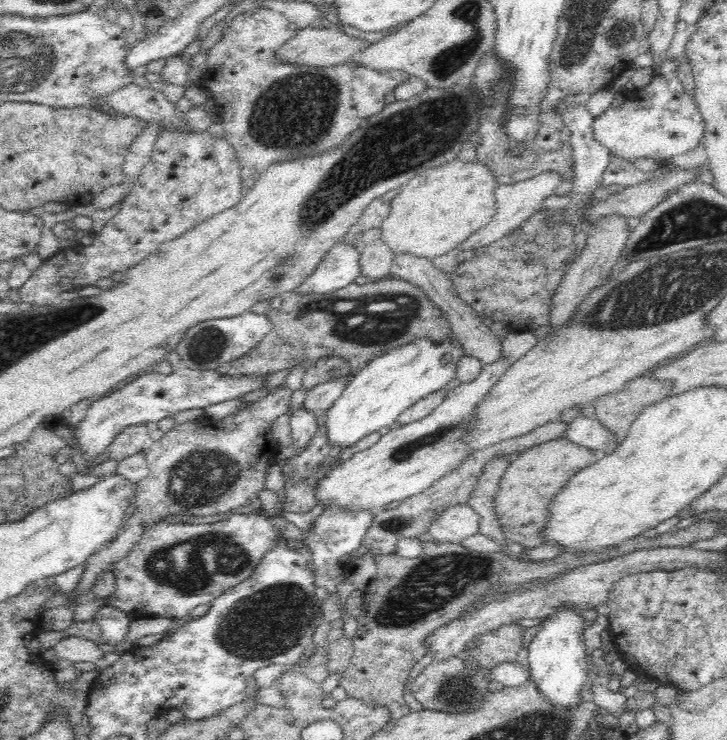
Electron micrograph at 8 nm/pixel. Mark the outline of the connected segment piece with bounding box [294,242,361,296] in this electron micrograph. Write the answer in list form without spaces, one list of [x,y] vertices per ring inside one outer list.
[[[338,242],[294,291],[301,296],[328,294],[354,283],[354,279],[361,275],[360,271],[359,252],[355,245]]]

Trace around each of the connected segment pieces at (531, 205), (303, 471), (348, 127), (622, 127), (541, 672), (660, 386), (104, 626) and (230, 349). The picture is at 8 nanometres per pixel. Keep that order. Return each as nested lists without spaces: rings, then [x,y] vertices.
[[[544,171],[535,177],[531,176],[529,179],[523,179],[520,182],[503,184],[496,187],[495,201],[498,207],[496,208],[496,215],[492,216],[490,224],[478,229],[478,232],[472,234],[468,240],[464,240],[458,247],[462,247],[462,250],[472,252],[476,248],[486,247],[500,240],[500,238],[508,235],[516,228],[520,228],[524,222],[528,221],[542,208],[544,200],[554,194],[554,190],[562,184],[562,181],[560,173],[556,171]]]
[[[325,412],[316,413],[316,420],[318,423],[318,430],[316,434],[310,439],[310,442],[299,452],[299,455],[293,456],[286,461],[286,464],[281,465],[281,472],[284,479],[284,486],[280,490],[285,496],[283,502],[283,510],[288,512],[310,512],[310,510],[317,504],[319,500],[315,497],[316,483],[327,475],[327,472],[336,465],[339,465],[339,452],[345,449],[346,446],[334,446],[328,442],[327,428],[325,428]]]
[[[261,7],[246,10],[235,16],[229,25],[224,26],[222,38],[210,49],[206,69],[196,83],[211,93],[208,107],[222,117],[225,130],[223,137],[236,152],[248,156],[262,156],[238,160],[242,177],[241,195],[255,185],[256,179],[269,164],[294,158],[308,158],[308,154],[320,154],[342,144],[364,119],[384,110],[385,96],[410,78],[410,75],[398,69],[382,71],[366,67],[362,65],[360,57],[327,67],[276,61],[278,50],[284,46],[284,42],[294,38],[299,29],[297,24],[290,22],[277,10]]]
[[[683,56],[663,63],[648,86],[630,90],[620,106],[610,106],[592,124],[594,139],[608,147],[612,157],[622,157],[630,163],[638,158],[666,160],[686,154],[703,144],[706,129],[695,95],[688,95],[678,79],[678,62]]]
[[[561,607],[542,622],[542,630],[536,634],[530,643],[528,650],[530,679],[538,691],[542,693],[542,697],[552,703],[554,707],[568,709],[569,707],[578,707],[581,704],[584,684],[588,681],[588,662],[586,661],[588,648],[584,643],[584,630],[588,627],[585,627],[584,624],[585,620],[578,611]]]
[[[648,374],[631,380],[624,390],[602,395],[594,401],[595,414],[616,440],[622,440],[629,426],[645,408],[669,396],[671,380],[654,380]]]
[[[114,607],[100,608],[95,613],[93,621],[98,624],[104,641],[112,646],[118,646],[124,642],[132,622],[128,614]]]
[[[251,310],[230,318],[214,318],[189,328],[184,338],[176,345],[175,351],[180,356],[179,366],[192,370],[217,370],[225,363],[233,362],[249,354],[258,346],[270,330],[272,323],[266,314],[256,314]]]

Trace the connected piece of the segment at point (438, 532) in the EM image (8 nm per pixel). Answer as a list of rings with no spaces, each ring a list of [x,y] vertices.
[[[466,505],[449,506],[427,528],[427,538],[438,542],[461,543],[479,532],[480,515]]]

